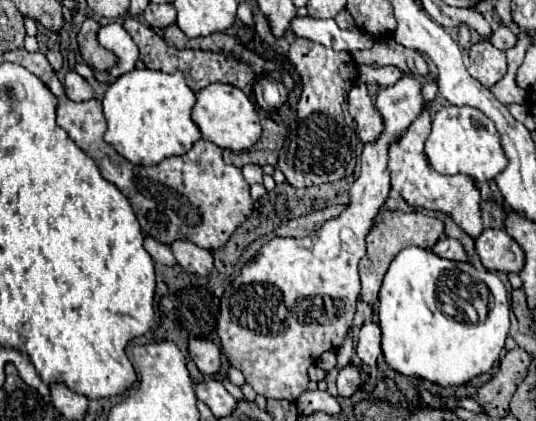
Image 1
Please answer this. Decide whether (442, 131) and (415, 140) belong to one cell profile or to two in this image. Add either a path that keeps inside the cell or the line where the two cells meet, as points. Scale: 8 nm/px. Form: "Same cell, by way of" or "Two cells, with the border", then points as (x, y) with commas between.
Two cells, with the border (433, 114), (431, 133), (424, 147), (430, 167), (433, 167), (439, 174), (464, 174), (471, 176), (477, 183)

